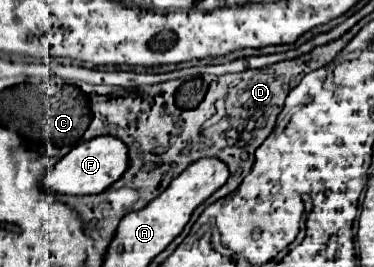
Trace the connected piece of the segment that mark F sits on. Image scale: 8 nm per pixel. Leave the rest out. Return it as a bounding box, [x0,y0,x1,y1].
[42,135,128,195]

